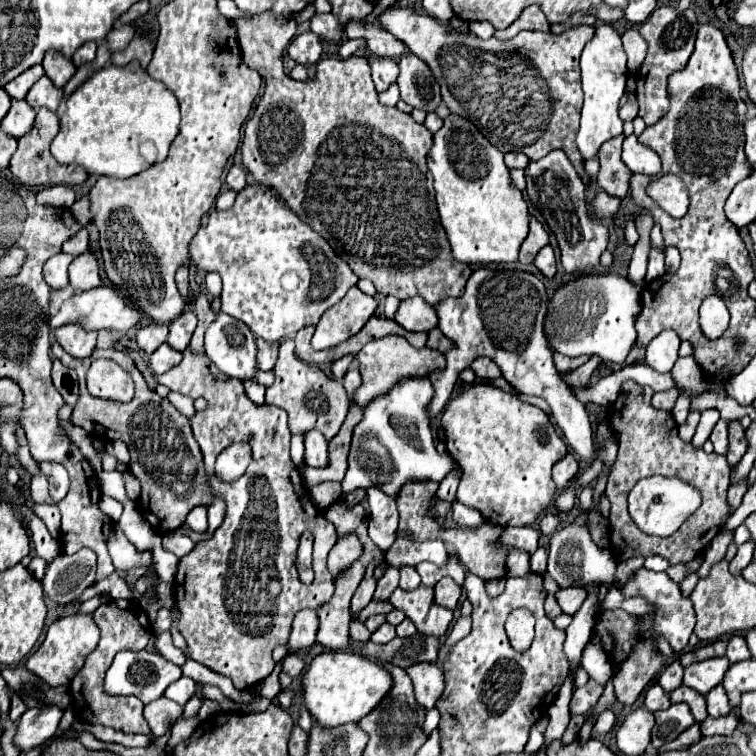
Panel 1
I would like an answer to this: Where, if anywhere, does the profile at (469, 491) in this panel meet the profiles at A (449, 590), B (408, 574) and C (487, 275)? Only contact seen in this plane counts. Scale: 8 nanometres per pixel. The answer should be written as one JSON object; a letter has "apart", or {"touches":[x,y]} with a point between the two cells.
{"A":"apart","B":"apart","C":{"touches":[558,430]}}

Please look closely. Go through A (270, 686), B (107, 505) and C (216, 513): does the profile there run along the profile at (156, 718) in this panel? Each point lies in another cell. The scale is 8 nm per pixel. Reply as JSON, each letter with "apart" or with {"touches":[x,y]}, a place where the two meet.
{"A":"apart","B":"apart","C":"apart"}

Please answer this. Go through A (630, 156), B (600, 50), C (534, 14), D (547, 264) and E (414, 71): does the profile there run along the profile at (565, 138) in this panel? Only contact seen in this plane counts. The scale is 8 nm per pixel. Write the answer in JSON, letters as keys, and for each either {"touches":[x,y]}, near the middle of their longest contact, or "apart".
{"A":"apart","B":{"touches":[582,97]},"C":{"touches":[519,32]},"D":"apart","E":{"touches":[430,72]}}

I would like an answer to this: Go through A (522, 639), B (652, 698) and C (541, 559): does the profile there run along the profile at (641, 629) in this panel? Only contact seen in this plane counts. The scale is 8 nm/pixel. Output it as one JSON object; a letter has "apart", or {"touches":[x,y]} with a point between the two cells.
{"A":"apart","B":"apart","C":"apart"}

